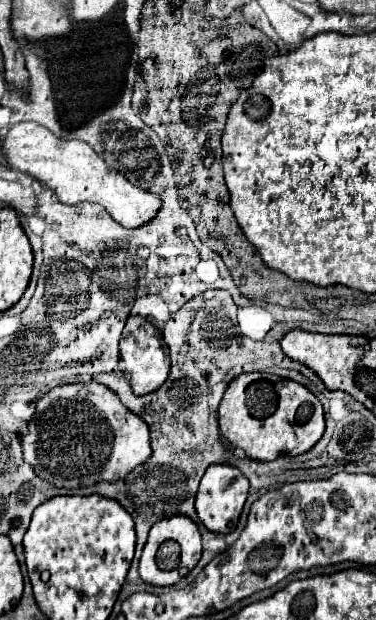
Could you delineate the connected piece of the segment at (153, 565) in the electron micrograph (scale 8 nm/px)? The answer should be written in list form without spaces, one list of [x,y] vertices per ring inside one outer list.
[[[171,516],[157,522],[147,538],[139,560],[139,574],[143,582],[153,586],[173,586],[185,578],[201,558],[201,534],[189,516]]]

